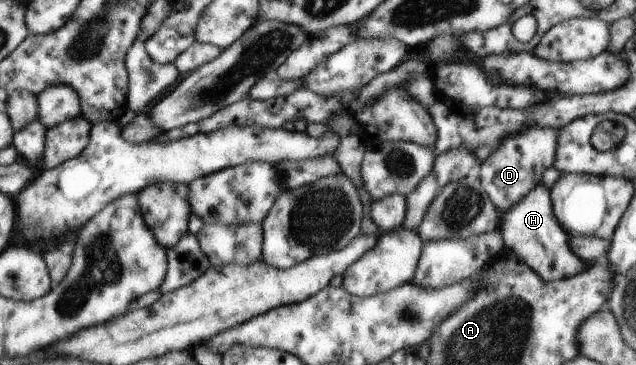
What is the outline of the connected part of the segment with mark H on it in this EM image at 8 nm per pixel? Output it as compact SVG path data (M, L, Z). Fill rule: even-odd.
M543 183L529 192L516 207L509 208L509 212L502 213L500 220L500 226L497 229L503 236L505 248L513 248L513 252L517 252L517 256L521 256L521 260L529 260L529 264L533 264L533 268L537 268L537 272L541 272L543 280L559 280L565 276L573 276L583 270L583 264L590 266L585 260L581 262L573 254L572 238L557 220L555 210L552 208L551 190Z

